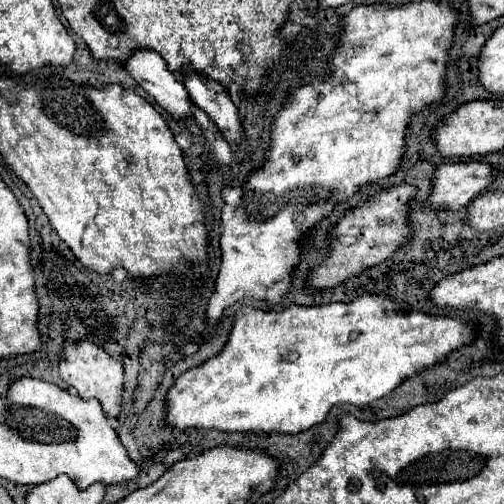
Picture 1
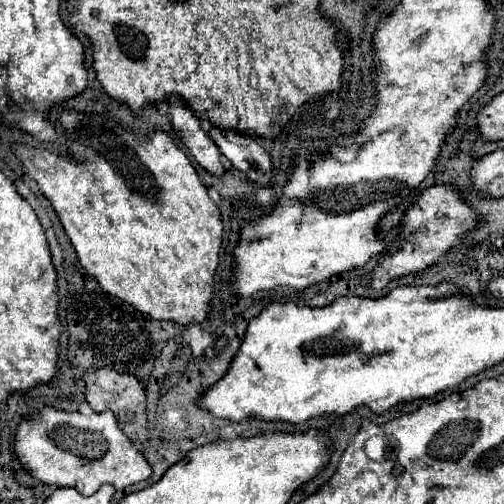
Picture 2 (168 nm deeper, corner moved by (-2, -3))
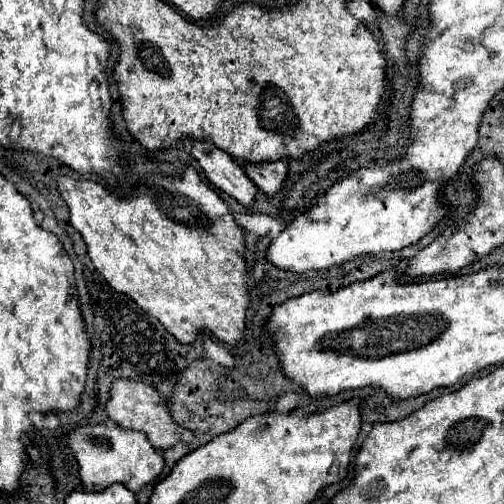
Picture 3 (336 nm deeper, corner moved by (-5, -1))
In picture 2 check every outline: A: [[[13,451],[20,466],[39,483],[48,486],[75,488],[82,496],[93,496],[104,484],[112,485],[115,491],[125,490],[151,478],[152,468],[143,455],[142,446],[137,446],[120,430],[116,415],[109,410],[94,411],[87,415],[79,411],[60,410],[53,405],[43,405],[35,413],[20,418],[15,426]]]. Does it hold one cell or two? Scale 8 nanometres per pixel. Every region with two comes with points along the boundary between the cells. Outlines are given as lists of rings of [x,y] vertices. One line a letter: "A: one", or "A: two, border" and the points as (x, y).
A: one

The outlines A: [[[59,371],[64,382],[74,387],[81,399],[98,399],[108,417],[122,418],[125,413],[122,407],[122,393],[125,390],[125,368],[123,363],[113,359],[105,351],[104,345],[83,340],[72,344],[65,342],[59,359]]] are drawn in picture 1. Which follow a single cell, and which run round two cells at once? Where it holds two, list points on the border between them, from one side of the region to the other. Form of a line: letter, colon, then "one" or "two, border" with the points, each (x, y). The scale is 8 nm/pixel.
A: one

